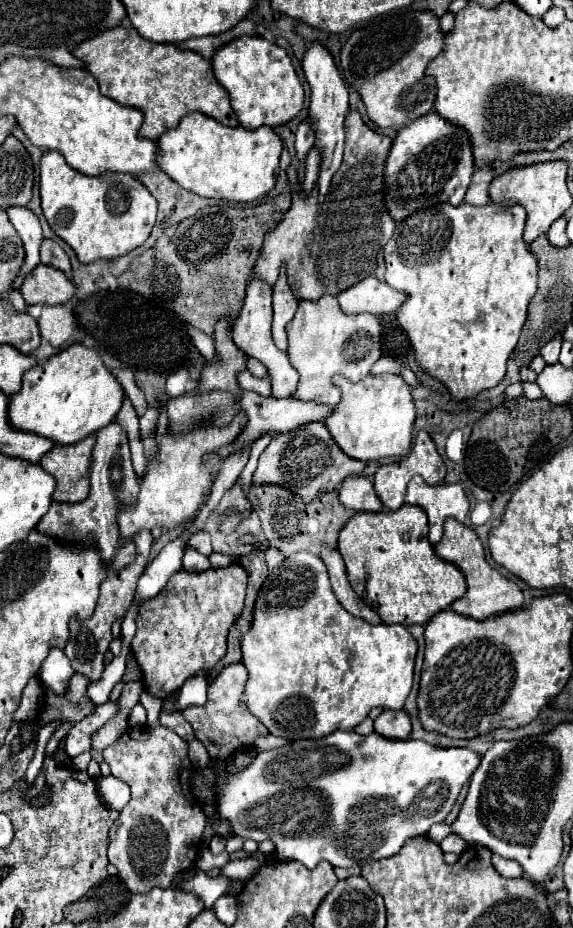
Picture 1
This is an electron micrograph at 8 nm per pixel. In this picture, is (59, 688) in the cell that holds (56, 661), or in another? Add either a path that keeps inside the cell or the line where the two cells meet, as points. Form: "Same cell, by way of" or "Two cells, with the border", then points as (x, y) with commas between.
Same cell, by way of (57, 686)

